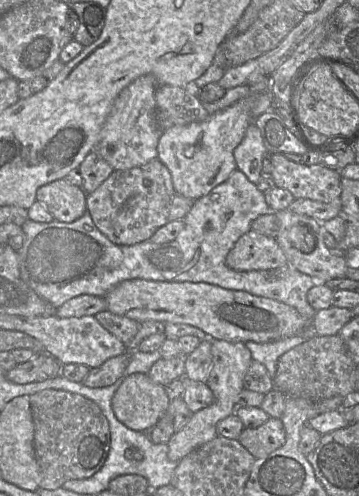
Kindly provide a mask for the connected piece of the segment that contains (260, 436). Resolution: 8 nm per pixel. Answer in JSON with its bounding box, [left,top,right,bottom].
[239,418,285,459]

